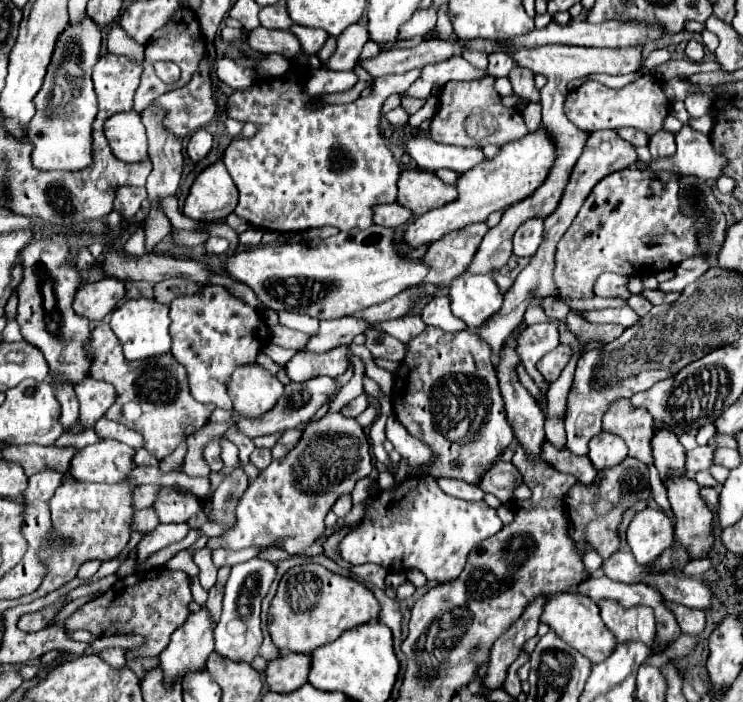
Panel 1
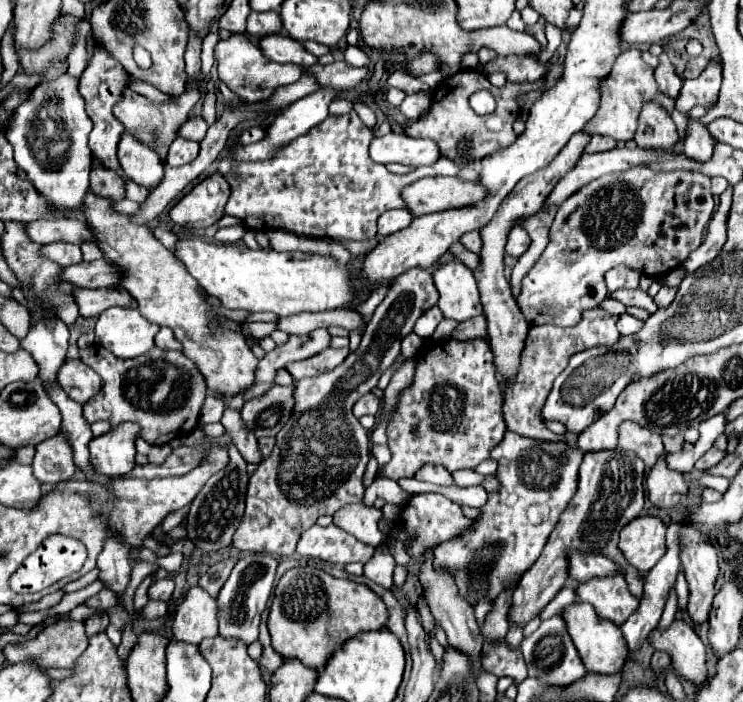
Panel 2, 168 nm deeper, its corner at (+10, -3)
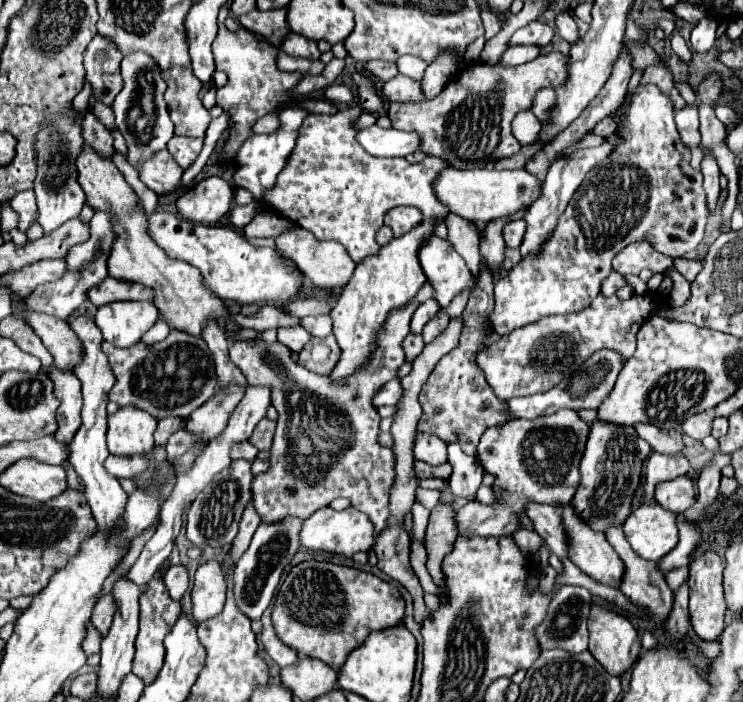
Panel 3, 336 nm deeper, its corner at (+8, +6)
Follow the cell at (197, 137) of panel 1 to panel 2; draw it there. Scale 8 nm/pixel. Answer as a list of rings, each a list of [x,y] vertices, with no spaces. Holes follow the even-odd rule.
[[[177,137],[177,139],[169,145],[165,163],[167,163],[169,167],[181,167],[181,165],[187,165],[187,163],[195,161],[197,153],[199,153],[199,143],[197,143],[197,141],[189,141],[189,139]]]

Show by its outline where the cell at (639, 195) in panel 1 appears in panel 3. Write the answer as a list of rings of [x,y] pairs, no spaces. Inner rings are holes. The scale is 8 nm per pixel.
[[[637,86],[627,120],[617,130],[623,144],[617,144],[609,160],[599,162],[587,174],[541,250],[521,258],[507,276],[497,280],[495,310],[491,314],[491,328],[495,334],[509,334],[515,328],[553,314],[575,314],[585,310],[601,294],[601,282],[611,274],[611,260],[633,242],[649,242],[653,250],[671,258],[685,256],[689,250],[697,248],[709,218],[707,194],[703,188],[703,174],[693,170],[691,150],[681,142],[673,114],[671,100],[661,94],[657,86]]]

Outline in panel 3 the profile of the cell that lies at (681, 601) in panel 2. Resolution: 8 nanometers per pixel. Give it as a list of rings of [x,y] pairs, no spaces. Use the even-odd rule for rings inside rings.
[[[679,568],[679,570],[673,570],[673,572],[669,572],[667,576],[665,576],[665,580],[667,580],[667,584],[669,584],[669,588],[671,590],[679,590],[679,586],[687,580],[687,576],[689,576],[689,568]]]

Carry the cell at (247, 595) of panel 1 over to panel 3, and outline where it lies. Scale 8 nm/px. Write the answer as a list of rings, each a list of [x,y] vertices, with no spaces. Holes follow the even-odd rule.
[[[295,522],[295,526],[259,526],[247,552],[237,562],[233,572],[233,598],[239,612],[243,612],[249,620],[259,620],[265,608],[271,604],[285,566],[299,550],[299,530],[301,522]]]

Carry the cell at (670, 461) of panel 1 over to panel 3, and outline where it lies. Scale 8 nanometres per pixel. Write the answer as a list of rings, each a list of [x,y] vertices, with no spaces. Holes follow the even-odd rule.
[[[679,476],[655,486],[655,502],[675,514],[683,514],[695,504],[695,488],[687,476]]]

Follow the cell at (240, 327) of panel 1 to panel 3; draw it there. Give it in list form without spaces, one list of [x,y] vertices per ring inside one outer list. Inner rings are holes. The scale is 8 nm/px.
[[[157,320],[157,322],[155,322],[155,326],[153,326],[151,330],[147,330],[147,334],[143,336],[143,342],[145,342],[145,344],[157,344],[157,342],[165,340],[169,332],[171,332],[171,328],[167,326],[167,322]]]

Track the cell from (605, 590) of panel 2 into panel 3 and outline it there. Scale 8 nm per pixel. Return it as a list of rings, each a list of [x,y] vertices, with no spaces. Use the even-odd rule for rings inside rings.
[[[565,506],[561,512],[563,524],[567,526],[567,532],[571,532],[571,542],[575,542],[569,560],[595,582],[621,588],[625,564],[619,554],[615,554],[605,534],[595,534],[583,520],[579,520],[571,506]]]

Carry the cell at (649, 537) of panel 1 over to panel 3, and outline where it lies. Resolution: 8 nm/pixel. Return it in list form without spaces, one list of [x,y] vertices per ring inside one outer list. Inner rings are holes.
[[[643,504],[631,512],[623,532],[631,548],[645,560],[657,562],[677,542],[675,514],[659,504]]]

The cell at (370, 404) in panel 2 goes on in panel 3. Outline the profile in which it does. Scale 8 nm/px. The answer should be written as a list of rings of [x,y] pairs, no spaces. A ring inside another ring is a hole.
[[[389,380],[385,386],[381,386],[375,394],[373,394],[373,406],[379,408],[379,406],[393,406],[397,400],[399,400],[399,394],[401,394],[401,386],[399,386],[399,380]]]

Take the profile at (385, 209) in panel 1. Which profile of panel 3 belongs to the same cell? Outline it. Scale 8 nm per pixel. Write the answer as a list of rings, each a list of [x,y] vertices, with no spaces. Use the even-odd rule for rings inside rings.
[[[395,206],[385,214],[385,224],[393,230],[395,236],[405,234],[413,226],[417,226],[421,220],[423,220],[423,214],[419,214],[419,210],[411,206]]]

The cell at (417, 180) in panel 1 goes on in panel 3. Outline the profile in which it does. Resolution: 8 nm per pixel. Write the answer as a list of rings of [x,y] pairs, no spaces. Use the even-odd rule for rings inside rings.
[[[449,166],[435,178],[433,192],[449,212],[471,222],[489,222],[493,218],[513,214],[521,206],[531,206],[531,202],[541,194],[541,184],[525,170],[459,170]]]

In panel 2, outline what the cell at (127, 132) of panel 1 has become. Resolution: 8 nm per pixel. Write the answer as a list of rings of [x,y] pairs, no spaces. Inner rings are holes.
[[[123,135],[117,155],[119,155],[119,163],[125,175],[133,179],[137,185],[151,191],[157,187],[157,183],[161,183],[163,161],[157,155],[157,151],[153,151],[151,147],[141,145],[137,139],[129,135]]]

